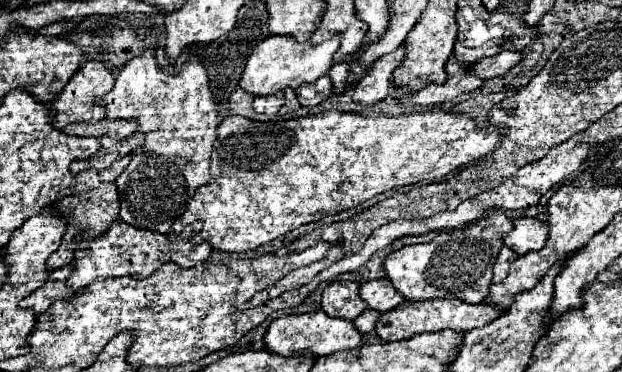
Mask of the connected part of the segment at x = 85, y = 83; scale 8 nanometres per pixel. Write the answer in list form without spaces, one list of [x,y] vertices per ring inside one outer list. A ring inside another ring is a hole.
[[[85,62],[77,70],[77,74],[69,80],[69,84],[59,94],[59,98],[53,104],[49,104],[49,110],[53,114],[53,128],[61,130],[71,122],[87,122],[87,124],[89,122],[99,122],[105,116],[105,112],[99,108],[97,98],[105,96],[113,88],[113,82],[115,80],[113,80],[111,70],[107,70],[101,62]]]

